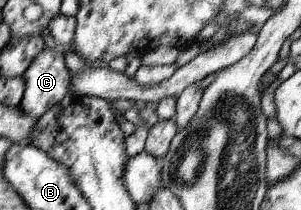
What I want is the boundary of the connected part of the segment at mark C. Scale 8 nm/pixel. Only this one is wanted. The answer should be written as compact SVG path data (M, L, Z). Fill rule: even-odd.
M45 49L33 59L25 71L26 91L21 103L21 111L39 119L55 103L59 103L71 93L70 69L65 65L63 52L58 49Z

